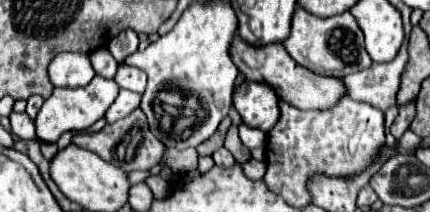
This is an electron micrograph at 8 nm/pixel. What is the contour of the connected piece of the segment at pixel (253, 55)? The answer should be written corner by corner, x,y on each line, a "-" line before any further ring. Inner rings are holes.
236,36
232,42
230,54
232,54
232,60
238,66
238,70
248,80
268,84
278,94
280,100
284,100
284,102
300,108
300,110
330,110
330,106
334,106
334,102
338,102
338,98
346,96
346,84
342,82
342,78
318,76
318,74
306,70
304,66
298,66
286,54
286,48
282,44
270,44
270,46
254,48

